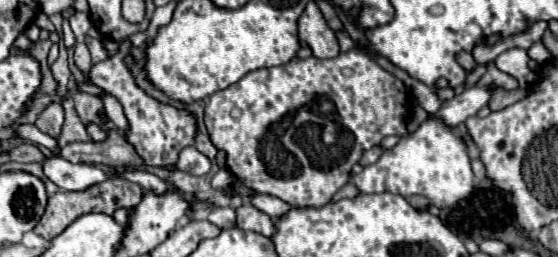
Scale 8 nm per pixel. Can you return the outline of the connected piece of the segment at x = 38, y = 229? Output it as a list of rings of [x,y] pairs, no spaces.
[[[113,178],[113,180],[105,180],[101,184],[95,184],[83,192],[57,192],[49,198],[47,210],[43,214],[43,218],[39,220],[39,224],[35,226],[35,234],[53,240],[55,236],[59,236],[73,220],[77,220],[79,216],[87,214],[87,212],[105,212],[105,214],[113,214],[119,208],[135,208],[139,202],[143,200],[143,188],[135,182],[123,180],[123,178]]]

